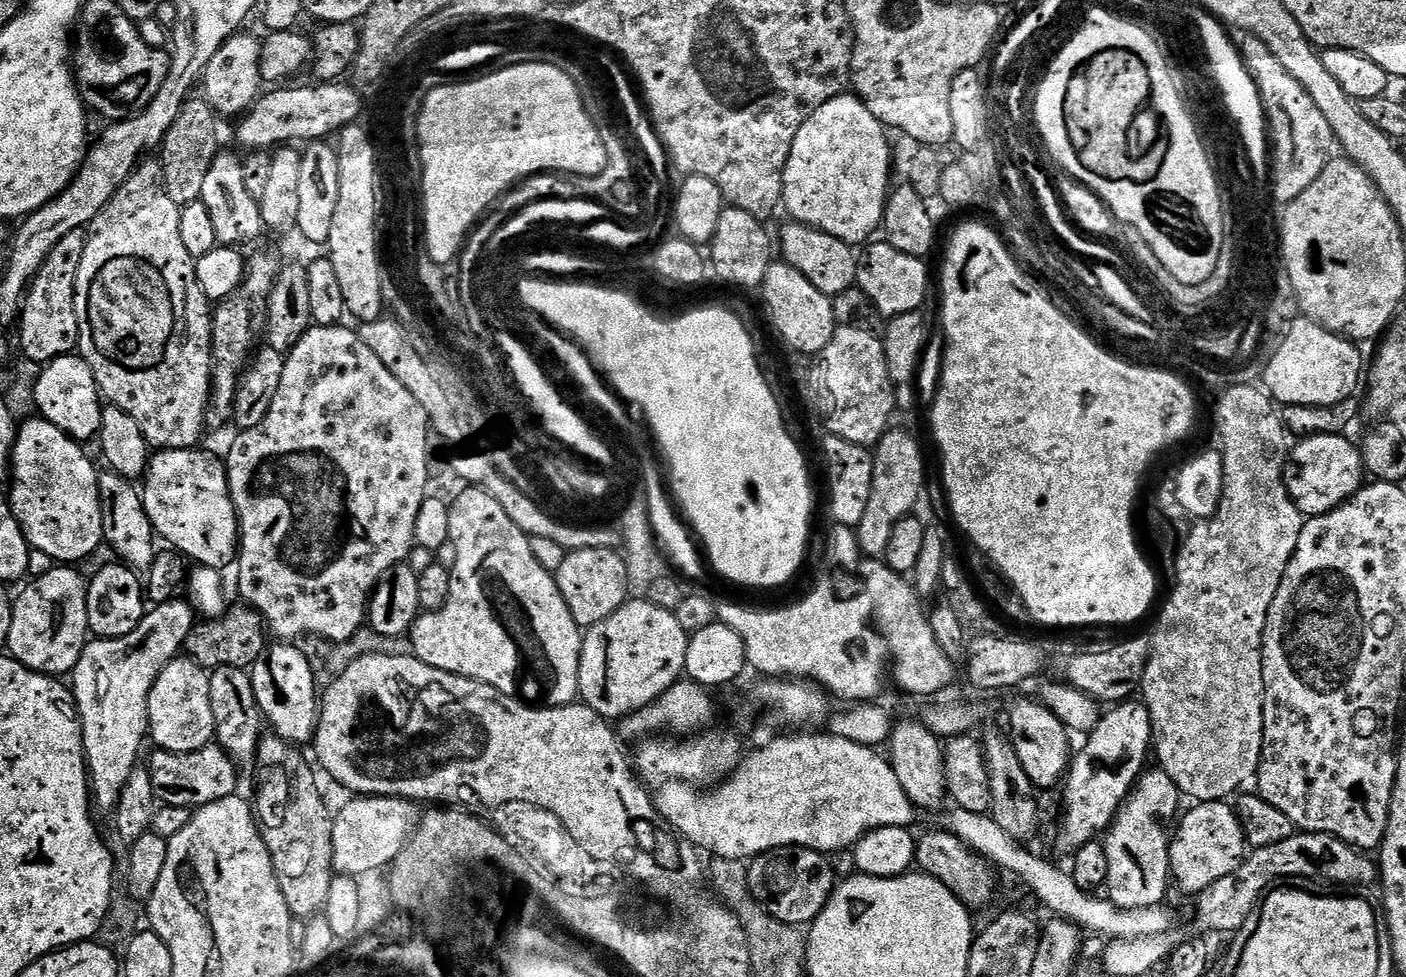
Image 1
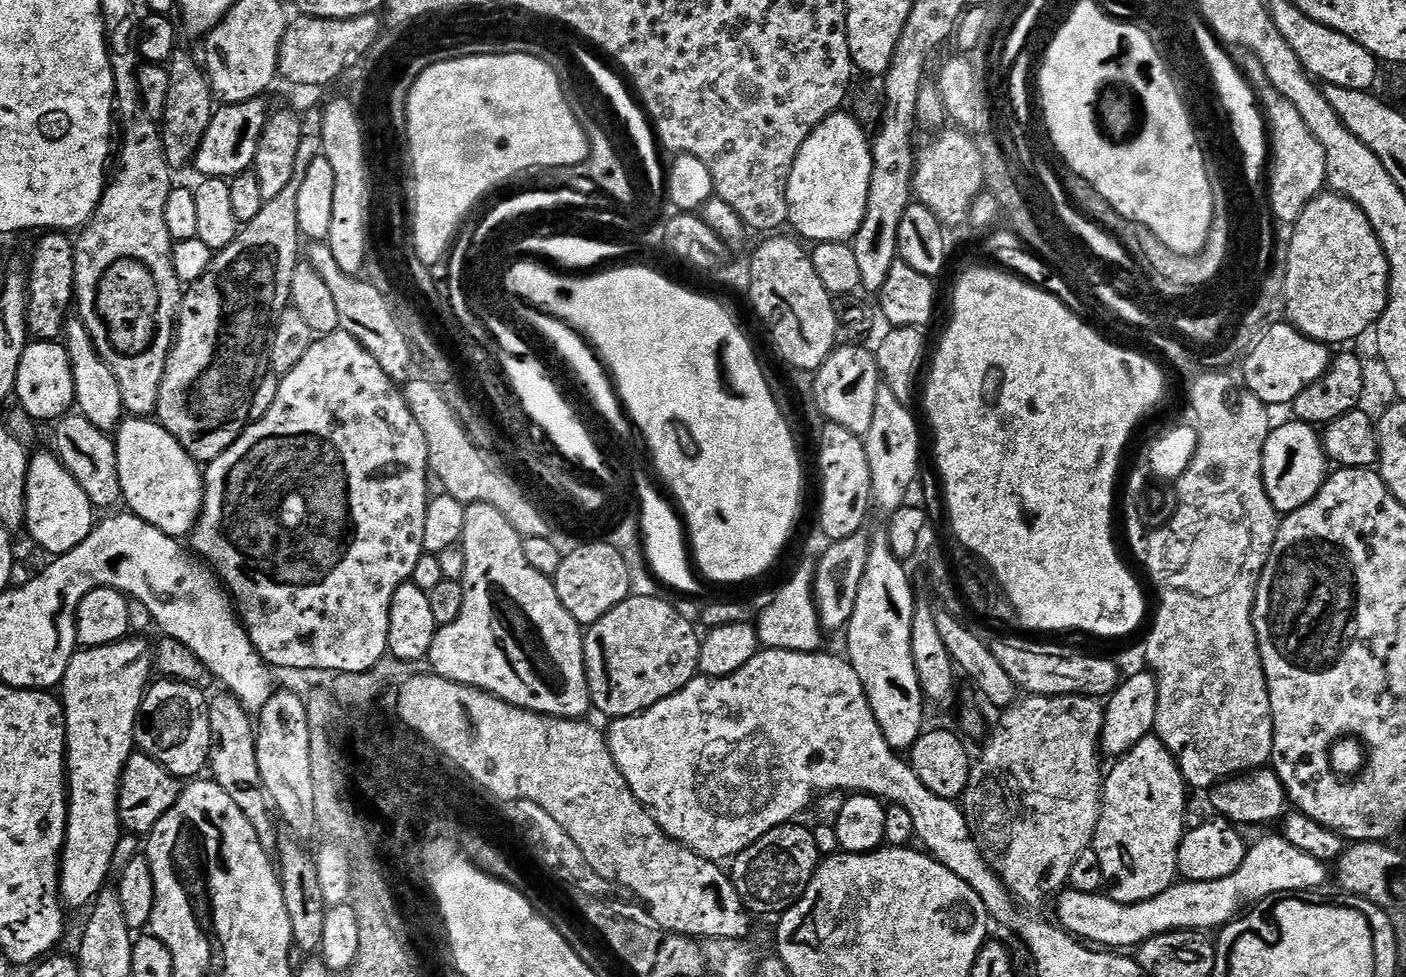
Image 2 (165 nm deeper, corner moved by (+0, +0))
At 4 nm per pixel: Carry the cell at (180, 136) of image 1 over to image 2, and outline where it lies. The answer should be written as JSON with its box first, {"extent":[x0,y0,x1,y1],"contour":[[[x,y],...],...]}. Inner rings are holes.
{"extent":[160,46,216,170],"contour":[[[178,46],[174,49],[166,67],[170,78],[170,89],[164,107],[164,115],[160,118],[161,140],[169,167],[179,170],[187,163],[189,165],[195,157],[195,152],[212,121],[216,104],[211,84],[205,71],[200,67],[197,57],[195,60],[182,46]]]}

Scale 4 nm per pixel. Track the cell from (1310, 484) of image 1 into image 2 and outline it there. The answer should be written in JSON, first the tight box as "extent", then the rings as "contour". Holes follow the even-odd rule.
{"extent":[1262,418,1330,514],"contour":[[[1295,418],[1289,424],[1280,424],[1269,431],[1262,454],[1262,474],[1266,494],[1277,513],[1287,514],[1306,506],[1322,490],[1330,475],[1330,459],[1324,451],[1321,433],[1313,425]]]}

